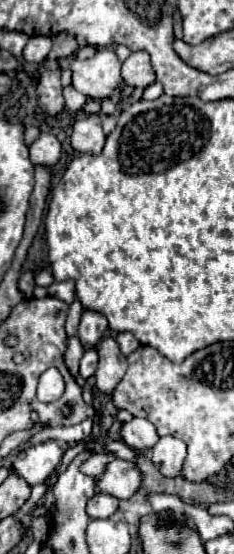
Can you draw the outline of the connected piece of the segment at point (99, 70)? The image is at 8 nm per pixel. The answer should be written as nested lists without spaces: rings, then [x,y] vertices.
[[[99,48],[89,60],[73,60],[73,86],[93,100],[105,100],[121,94],[121,62],[109,48]]]

